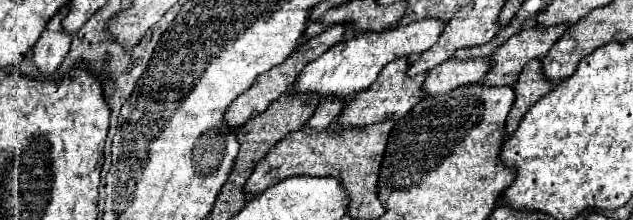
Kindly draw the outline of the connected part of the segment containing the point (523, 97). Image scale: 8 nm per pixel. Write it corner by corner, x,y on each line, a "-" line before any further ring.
530,60
530,64
524,66
524,70
520,72
518,76
518,82
514,86
514,104
512,104
512,110
508,114
508,120
506,120
506,134
510,136
522,116
542,98
546,96
548,92
552,90
552,86
544,80
542,76
542,66
540,66
540,60

